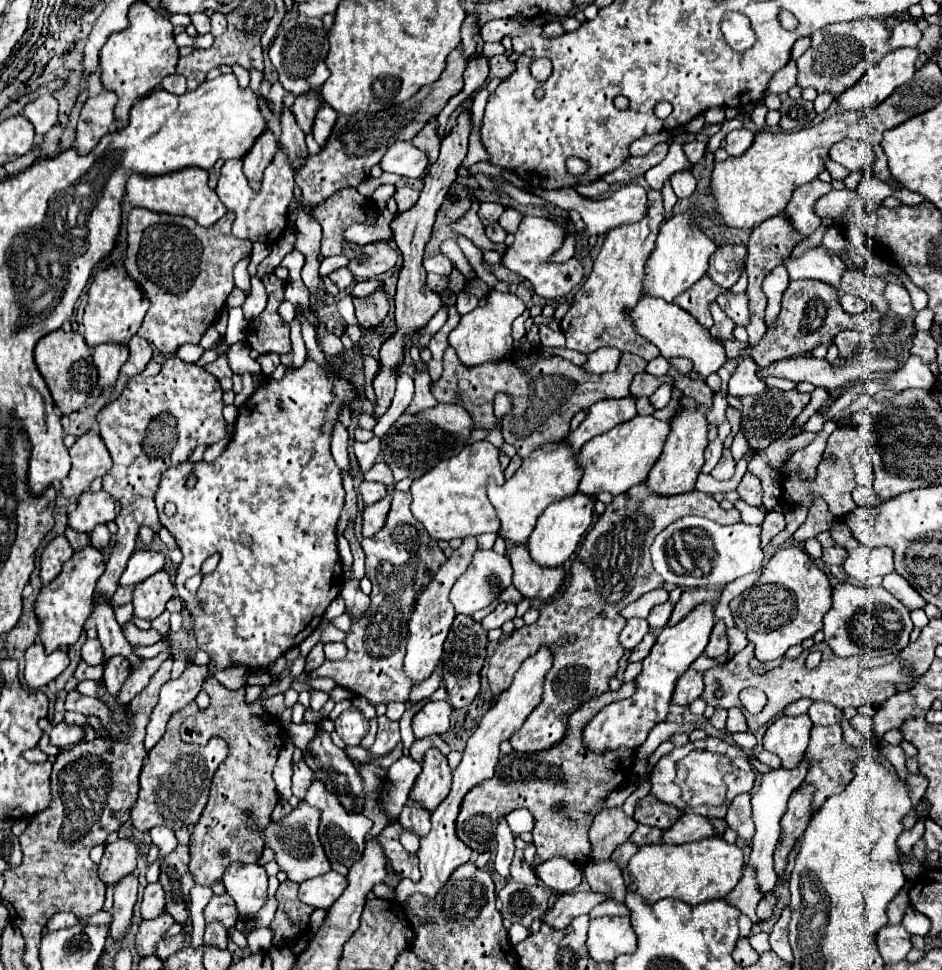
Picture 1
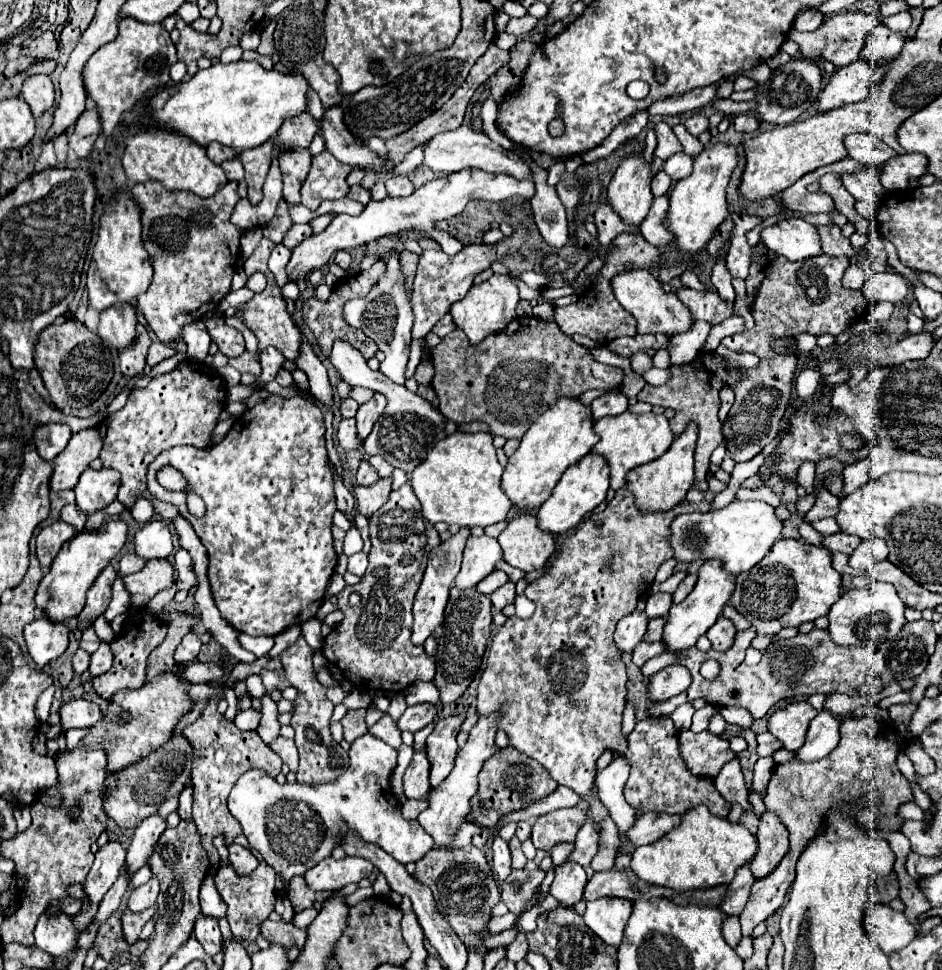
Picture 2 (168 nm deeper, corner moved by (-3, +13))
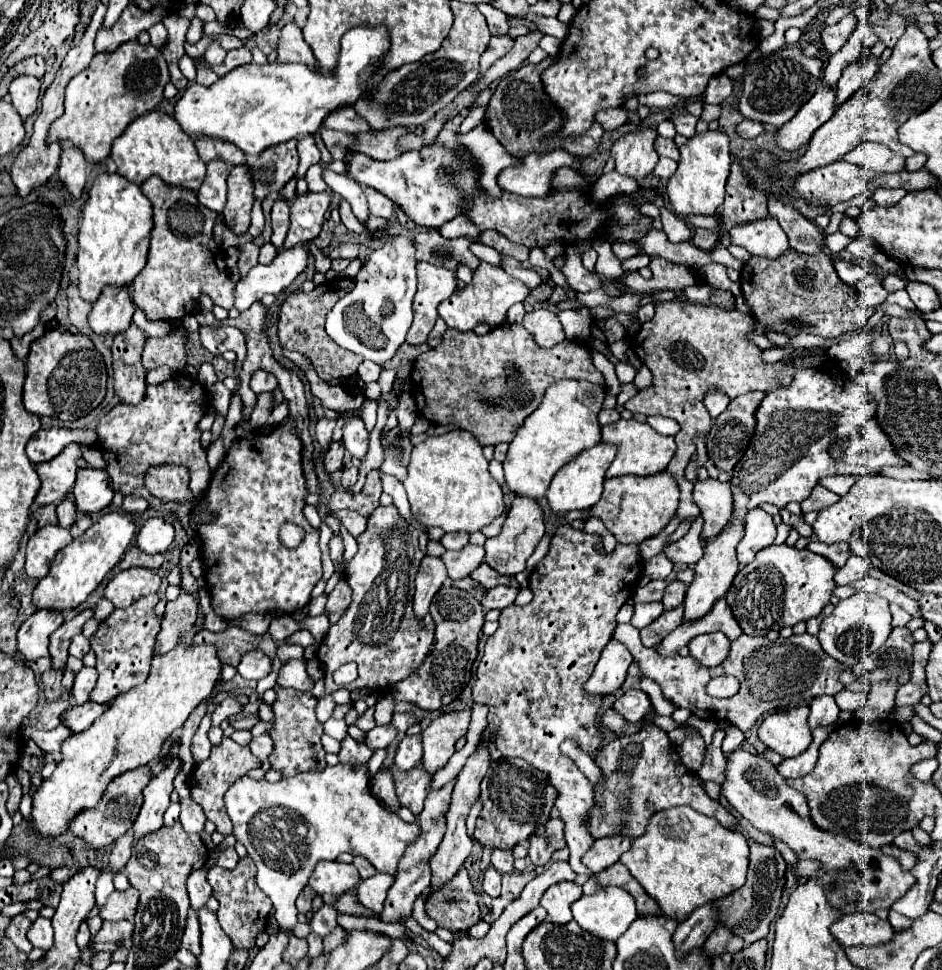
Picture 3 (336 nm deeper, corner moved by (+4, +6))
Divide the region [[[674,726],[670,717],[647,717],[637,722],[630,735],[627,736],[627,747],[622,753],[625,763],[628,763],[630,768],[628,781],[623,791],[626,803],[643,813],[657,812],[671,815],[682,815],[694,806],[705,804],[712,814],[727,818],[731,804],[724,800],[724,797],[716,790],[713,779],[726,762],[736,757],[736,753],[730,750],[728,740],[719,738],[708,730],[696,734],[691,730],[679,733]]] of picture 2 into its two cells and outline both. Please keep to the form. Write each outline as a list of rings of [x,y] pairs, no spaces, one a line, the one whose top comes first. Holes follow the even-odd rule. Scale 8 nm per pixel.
[[[647,717],[637,722],[627,736],[627,747],[623,759],[629,764],[630,774],[624,787],[626,803],[637,811],[657,812],[682,815],[694,806],[705,804],[712,814],[727,818],[731,804],[716,790],[713,779],[707,776],[692,774],[679,748],[679,731],[676,730],[670,717]]]
[[[691,730],[679,733],[679,748],[688,770],[695,776],[714,779],[726,762],[736,753],[730,750],[729,741],[719,738],[708,730],[694,733]]]

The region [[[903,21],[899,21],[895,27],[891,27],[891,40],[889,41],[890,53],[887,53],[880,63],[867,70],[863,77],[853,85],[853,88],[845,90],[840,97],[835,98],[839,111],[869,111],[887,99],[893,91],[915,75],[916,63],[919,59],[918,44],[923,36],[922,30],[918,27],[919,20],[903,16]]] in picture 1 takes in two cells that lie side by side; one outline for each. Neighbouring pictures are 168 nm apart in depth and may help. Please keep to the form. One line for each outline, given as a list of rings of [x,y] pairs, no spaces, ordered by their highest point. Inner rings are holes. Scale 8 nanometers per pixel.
[[[903,16],[903,21],[899,21],[895,27],[891,27],[891,40],[889,41],[890,51],[903,47],[918,46],[923,36],[922,30],[918,27],[919,20]]]
[[[918,46],[894,49],[894,51],[887,53],[880,63],[864,73],[859,82],[853,85],[853,88],[845,90],[845,93],[841,93],[840,97],[835,98],[839,105],[839,111],[869,111],[878,107],[882,101],[893,94],[897,87],[913,78],[919,54]]]

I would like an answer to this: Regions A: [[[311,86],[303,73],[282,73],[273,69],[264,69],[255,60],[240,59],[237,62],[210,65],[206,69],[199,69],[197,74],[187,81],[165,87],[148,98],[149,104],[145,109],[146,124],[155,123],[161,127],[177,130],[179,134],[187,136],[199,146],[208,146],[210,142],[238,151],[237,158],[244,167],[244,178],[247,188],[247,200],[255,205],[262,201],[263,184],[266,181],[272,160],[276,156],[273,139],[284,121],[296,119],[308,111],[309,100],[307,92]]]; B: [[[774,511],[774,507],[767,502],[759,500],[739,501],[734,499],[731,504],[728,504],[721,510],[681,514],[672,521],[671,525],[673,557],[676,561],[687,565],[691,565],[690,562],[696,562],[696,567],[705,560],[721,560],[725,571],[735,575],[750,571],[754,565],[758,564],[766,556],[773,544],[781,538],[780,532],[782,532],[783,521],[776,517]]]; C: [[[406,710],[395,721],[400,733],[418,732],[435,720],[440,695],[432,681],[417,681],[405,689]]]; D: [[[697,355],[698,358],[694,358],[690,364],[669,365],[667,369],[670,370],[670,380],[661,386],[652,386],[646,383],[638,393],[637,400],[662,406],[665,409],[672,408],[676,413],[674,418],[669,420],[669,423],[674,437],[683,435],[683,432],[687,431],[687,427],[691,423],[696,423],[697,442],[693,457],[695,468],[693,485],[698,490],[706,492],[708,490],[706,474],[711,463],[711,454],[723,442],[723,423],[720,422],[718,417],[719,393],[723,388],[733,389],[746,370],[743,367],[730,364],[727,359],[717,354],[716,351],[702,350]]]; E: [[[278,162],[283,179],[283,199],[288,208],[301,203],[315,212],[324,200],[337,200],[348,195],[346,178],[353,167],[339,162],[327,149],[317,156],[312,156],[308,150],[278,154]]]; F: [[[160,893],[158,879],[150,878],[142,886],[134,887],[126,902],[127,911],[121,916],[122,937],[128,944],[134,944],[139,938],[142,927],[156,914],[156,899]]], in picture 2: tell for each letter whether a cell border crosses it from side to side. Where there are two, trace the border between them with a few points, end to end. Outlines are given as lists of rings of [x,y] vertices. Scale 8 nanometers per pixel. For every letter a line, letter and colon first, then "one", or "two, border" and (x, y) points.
A: two, border (272, 139), (270, 138), (258, 146), (246, 148), (239, 153)
B: one
C: two, border (437, 706), (429, 703), (418, 703), (408, 707)
D: one
E: two, border (313, 156), (299, 191), (301, 202)
F: two, border (154, 906), (146, 907), (140, 911), (127, 911)

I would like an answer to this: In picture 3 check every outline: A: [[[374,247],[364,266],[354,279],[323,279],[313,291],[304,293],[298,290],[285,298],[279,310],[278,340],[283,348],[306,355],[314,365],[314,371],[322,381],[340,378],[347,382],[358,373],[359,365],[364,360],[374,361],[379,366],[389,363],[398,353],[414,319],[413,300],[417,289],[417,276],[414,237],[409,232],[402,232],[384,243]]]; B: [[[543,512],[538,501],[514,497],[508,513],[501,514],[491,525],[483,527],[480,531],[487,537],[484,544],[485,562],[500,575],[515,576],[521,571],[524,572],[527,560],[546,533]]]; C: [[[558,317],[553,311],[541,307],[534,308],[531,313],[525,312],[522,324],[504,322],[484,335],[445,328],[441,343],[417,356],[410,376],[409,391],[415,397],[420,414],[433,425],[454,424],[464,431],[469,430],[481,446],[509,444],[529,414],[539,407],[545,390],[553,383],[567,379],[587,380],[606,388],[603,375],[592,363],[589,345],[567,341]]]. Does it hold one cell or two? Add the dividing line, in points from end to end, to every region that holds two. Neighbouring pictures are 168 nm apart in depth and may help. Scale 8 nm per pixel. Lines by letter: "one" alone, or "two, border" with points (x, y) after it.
A: two, border (354, 279), (352, 288), (326, 313), (324, 329), (334, 342), (355, 352), (363, 360)
B: two, border (505, 513), (500, 531), (494, 536), (487, 538)
C: two, border (522, 324), (541, 346), (550, 347), (563, 339), (565, 340)

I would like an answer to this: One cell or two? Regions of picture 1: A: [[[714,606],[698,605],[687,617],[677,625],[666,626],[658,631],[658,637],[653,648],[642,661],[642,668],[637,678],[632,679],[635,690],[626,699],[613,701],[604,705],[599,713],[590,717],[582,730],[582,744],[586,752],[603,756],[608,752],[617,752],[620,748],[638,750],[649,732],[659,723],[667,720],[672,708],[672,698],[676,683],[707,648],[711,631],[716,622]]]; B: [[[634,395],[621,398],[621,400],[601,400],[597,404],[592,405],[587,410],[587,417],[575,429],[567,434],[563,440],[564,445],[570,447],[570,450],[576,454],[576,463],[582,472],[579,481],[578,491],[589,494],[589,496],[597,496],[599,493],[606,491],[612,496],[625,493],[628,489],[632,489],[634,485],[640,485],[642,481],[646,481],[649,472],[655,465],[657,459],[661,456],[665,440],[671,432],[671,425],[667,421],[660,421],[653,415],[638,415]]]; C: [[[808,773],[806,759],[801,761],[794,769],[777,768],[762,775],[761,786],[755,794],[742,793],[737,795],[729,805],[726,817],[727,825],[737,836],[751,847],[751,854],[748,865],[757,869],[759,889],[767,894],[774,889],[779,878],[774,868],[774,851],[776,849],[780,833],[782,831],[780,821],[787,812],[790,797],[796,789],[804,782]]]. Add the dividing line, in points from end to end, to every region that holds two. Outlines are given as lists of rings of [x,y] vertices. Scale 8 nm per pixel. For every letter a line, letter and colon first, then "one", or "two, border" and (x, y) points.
A: one
B: two, border (637, 415), (593, 436), (575, 453)
C: two, border (752, 795), (750, 804), (755, 830), (750, 844)

